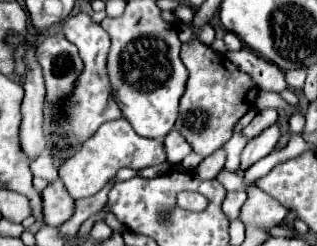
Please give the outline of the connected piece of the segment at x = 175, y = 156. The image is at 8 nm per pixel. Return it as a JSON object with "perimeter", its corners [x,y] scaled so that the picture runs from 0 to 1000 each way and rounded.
{"perimeter":[[[539,528],[521,553],[521,618],[527,618],[527,650],[539,667],[565,667],[596,618],[609,618],[609,602],[558,528]]]}

